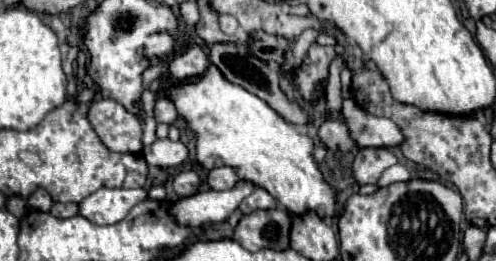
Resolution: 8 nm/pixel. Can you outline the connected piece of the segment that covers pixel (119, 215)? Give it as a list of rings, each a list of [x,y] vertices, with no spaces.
[[[101,187],[79,203],[79,215],[95,225],[111,225],[121,221],[129,209],[147,199],[145,189],[107,189]]]

